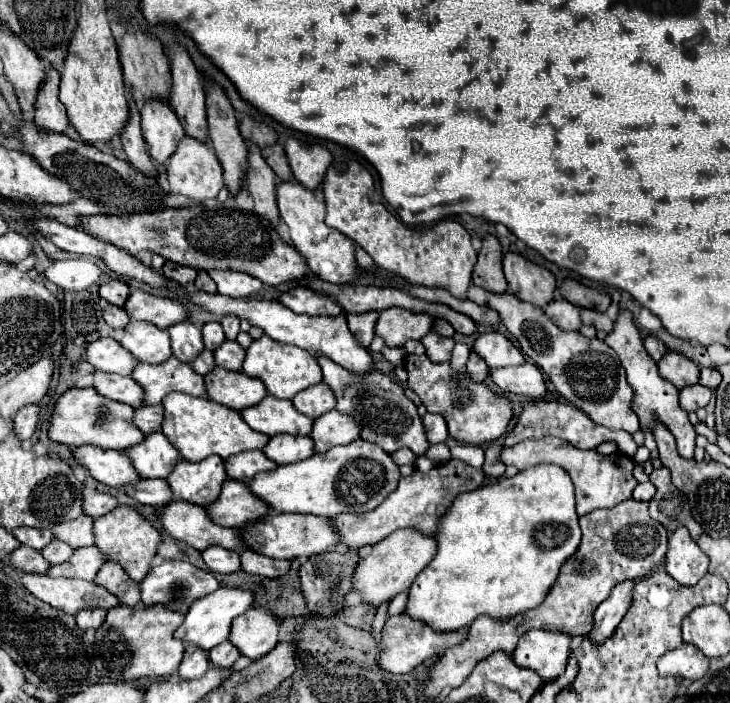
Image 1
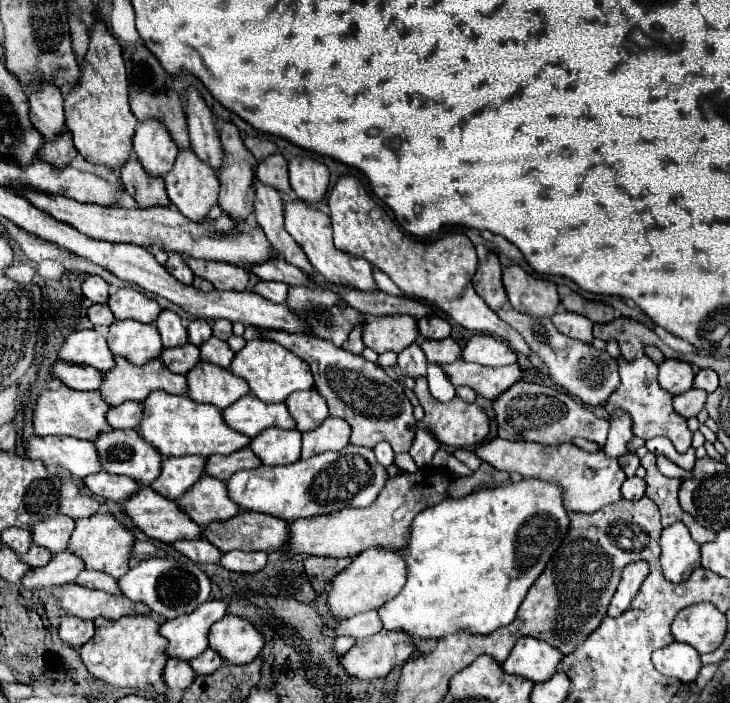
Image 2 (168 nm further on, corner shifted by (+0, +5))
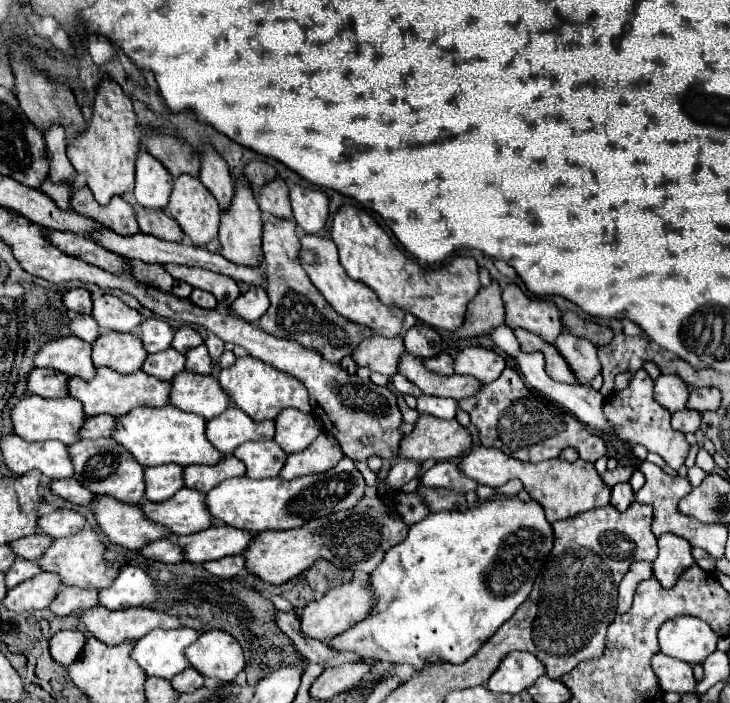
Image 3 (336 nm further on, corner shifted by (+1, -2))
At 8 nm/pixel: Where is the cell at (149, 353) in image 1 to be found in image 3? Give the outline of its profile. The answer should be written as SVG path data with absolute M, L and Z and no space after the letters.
M102 332L92 344L92 364L96 368L108 366L118 374L132 374L140 370L140 364L146 360L144 346L134 334Z

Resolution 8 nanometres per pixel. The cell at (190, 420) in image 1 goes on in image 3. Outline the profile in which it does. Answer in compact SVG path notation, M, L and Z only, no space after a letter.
M166 404L164 408L134 408L128 416L116 420L116 430L112 438L126 448L134 460L142 466L160 466L160 464L216 464L222 454L218 454L204 436L206 422L196 414L186 414L180 408Z

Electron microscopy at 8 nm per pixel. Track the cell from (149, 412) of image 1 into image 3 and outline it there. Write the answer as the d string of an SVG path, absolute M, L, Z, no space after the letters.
M92 416L86 418L82 430L80 430L80 440L96 440L96 438L110 438L112 436L112 424L116 424L114 416Z

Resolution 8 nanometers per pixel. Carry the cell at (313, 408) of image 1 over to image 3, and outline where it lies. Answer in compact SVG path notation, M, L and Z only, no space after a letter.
M286 408L284 412L276 416L274 442L280 444L280 448L286 454L294 454L308 448L322 430L324 428L318 416L314 414L304 416L302 412L296 412L294 408Z

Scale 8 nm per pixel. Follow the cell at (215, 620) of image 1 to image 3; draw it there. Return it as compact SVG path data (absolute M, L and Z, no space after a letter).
M192 628L176 630L152 630L140 640L136 640L134 650L130 652L132 660L140 664L144 674L170 680L188 668L184 648L198 638L198 632Z

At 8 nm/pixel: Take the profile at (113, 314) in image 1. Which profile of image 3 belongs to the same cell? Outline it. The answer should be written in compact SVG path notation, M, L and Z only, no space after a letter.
M78 314L70 320L70 332L72 332L72 336L76 336L84 342L90 342L90 344L100 334L100 330L96 328L96 322L92 320L92 316L86 316L86 314Z

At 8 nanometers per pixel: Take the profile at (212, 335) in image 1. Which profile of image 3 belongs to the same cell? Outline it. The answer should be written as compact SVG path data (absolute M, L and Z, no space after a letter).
M182 326L182 328L178 328L176 332L174 332L174 338L172 338L172 348L176 348L178 352L188 352L190 348L196 348L196 346L200 346L202 344L202 338L200 338L200 334L194 330L194 328L190 328L190 326Z

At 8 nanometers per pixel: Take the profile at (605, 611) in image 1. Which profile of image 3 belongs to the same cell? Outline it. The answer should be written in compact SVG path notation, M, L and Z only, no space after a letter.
M638 560L630 566L630 570L626 572L626 576L620 582L620 594L618 594L618 614L628 612L628 608L632 606L632 596L636 586L652 576L652 562L646 560Z

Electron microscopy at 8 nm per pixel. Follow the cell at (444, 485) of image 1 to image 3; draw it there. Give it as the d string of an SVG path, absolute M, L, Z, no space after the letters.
M368 490L354 508L340 510L330 518L310 520L308 524L292 530L268 530L256 534L242 556L246 560L246 570L268 584L284 584L298 578L320 558L338 568L370 574L384 558L384 552L406 536L408 526L396 514L394 506L376 498L376 490Z

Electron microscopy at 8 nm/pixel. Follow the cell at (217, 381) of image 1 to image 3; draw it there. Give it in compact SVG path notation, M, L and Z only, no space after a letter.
M184 370L176 374L170 384L170 404L184 412L198 414L204 420L220 416L230 406L228 396L224 396L224 390L214 376L200 376Z

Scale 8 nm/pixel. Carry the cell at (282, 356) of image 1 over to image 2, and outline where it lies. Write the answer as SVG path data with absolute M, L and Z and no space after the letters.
M269 339L249 341L239 353L235 353L235 359L229 369L231 369L231 373L243 377L249 383L251 393L265 403L285 401L289 393L313 387L313 373L311 373L309 365L299 355L293 355L289 349L285 349L283 345L269 341Z

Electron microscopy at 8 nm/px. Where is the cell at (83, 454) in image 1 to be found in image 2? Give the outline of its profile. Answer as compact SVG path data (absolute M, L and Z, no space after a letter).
M51 435L51 437L33 437L25 443L27 457L41 459L45 465L57 463L71 471L75 477L89 477L103 471L99 453L93 441L75 439L69 435Z

